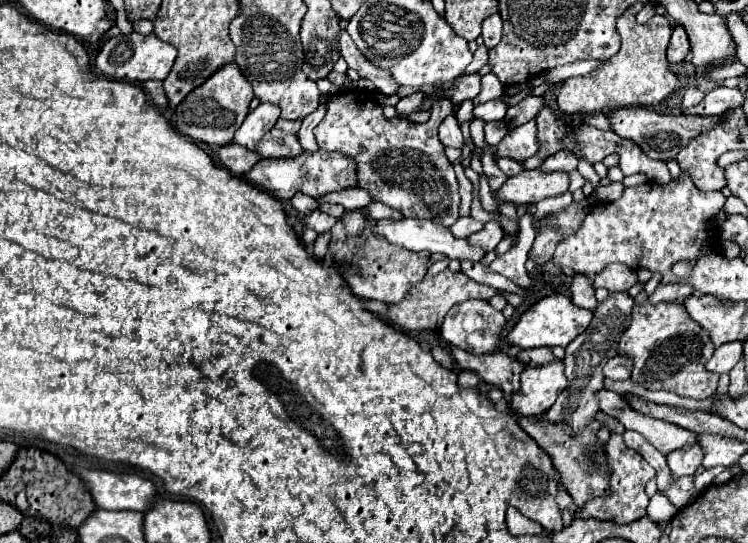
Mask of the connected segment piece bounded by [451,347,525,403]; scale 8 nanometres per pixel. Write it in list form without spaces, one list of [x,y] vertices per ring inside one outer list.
[[[451,347],[451,353],[461,369],[473,371],[485,383],[499,387],[505,393],[505,401],[511,403],[511,393],[519,389],[519,377],[525,369],[525,365],[519,359],[509,357],[501,351],[491,355],[471,355],[457,347]]]

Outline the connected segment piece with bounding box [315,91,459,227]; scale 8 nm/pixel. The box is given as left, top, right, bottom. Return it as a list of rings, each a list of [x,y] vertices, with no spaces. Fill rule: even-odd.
[[[347,91],[335,97],[327,99],[327,113],[323,121],[315,127],[315,137],[321,149],[325,151],[341,151],[355,159],[357,163],[357,179],[359,187],[367,189],[375,201],[381,201],[389,205],[391,209],[399,209],[405,213],[405,217],[417,217],[417,219],[431,219],[439,225],[451,227],[459,219],[459,185],[453,171],[453,165],[445,157],[443,145],[437,137],[437,129],[441,121],[451,113],[453,103],[439,99],[433,103],[431,119],[423,125],[409,123],[407,119],[385,119],[383,107],[379,103],[373,103],[375,95],[367,91]]]

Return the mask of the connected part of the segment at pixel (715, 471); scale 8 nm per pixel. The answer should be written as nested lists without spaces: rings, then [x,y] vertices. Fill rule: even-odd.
[[[717,466],[711,469],[706,469],[703,473],[696,475],[693,481],[695,489],[699,492],[702,491],[711,484],[714,477],[716,477],[719,473],[723,472],[727,468],[728,467]]]

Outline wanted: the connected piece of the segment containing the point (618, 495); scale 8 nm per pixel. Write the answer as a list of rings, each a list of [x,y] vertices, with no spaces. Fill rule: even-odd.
[[[611,435],[609,443],[605,445],[607,453],[607,465],[611,469],[611,495],[609,497],[597,497],[591,499],[583,507],[583,515],[603,519],[603,521],[615,521],[615,523],[631,523],[639,517],[645,517],[645,509],[649,505],[649,497],[645,493],[645,485],[651,477],[655,477],[655,469],[633,449],[629,449],[623,443],[621,435]]]

